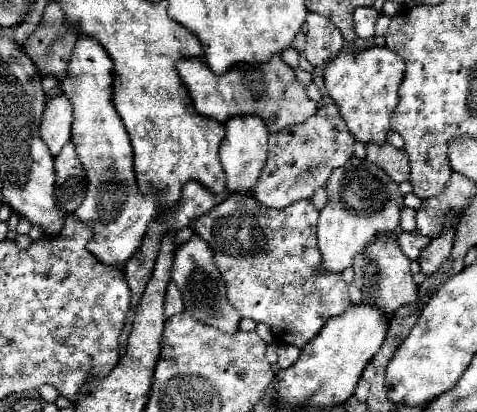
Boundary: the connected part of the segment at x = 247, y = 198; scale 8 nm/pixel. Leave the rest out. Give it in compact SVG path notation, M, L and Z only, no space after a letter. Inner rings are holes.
M229 195L215 205L209 213L195 221L195 233L203 237L215 253L215 265L219 267L227 283L227 299L243 315L257 323L267 323L277 343L289 343L305 347L325 325L327 319L341 315L349 305L347 283L341 275L319 273L321 253L317 249L317 217L319 211L311 201L297 201L287 209L267 209L257 205L251 195Z

